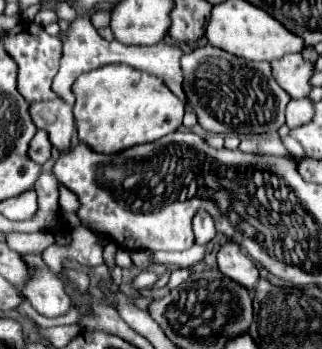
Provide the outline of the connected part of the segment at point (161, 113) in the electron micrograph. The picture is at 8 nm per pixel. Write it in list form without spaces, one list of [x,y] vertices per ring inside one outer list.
[[[106,65],[84,73],[74,81],[74,121],[82,143],[92,151],[114,155],[134,145],[156,141],[182,125],[184,103],[164,85],[160,77],[128,65]]]

